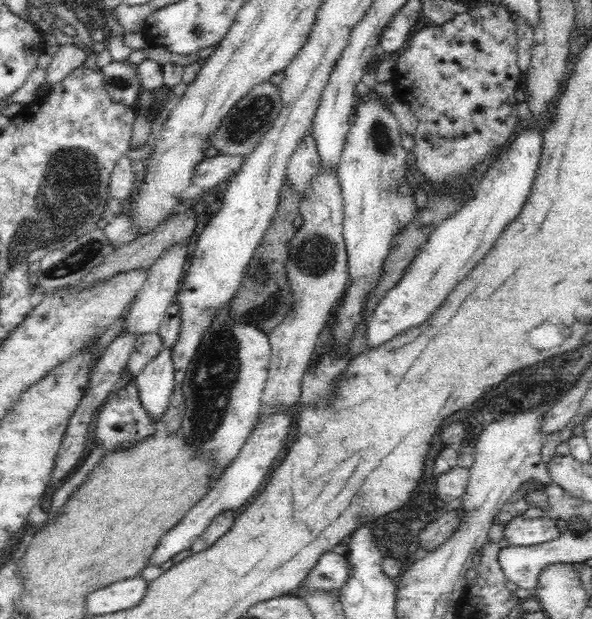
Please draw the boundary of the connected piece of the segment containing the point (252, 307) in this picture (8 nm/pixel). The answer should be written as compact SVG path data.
M285 180L274 219L255 250L252 262L248 266L249 272L241 280L237 295L229 303L231 320L251 324L259 328L266 336L269 336L275 328L279 327L279 324L283 323L283 320L286 320L295 304L291 281L287 276L287 264L291 262L290 240L297 230L293 225L293 220L300 214L299 207L302 199Z

